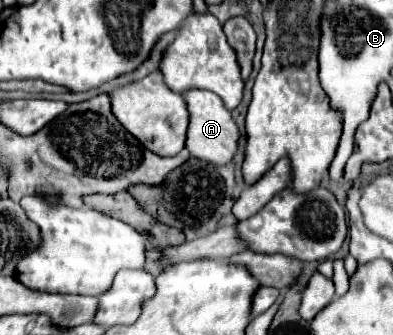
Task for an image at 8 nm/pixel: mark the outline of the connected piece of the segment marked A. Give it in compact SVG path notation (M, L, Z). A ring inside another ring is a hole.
M189 89L189 91L183 93L183 99L185 99L187 109L189 109L189 129L187 129L185 147L189 149L191 157L211 161L213 165L229 163L235 155L237 139L239 139L239 131L237 131L237 125L231 117L229 109L225 109L223 101L211 91Z

